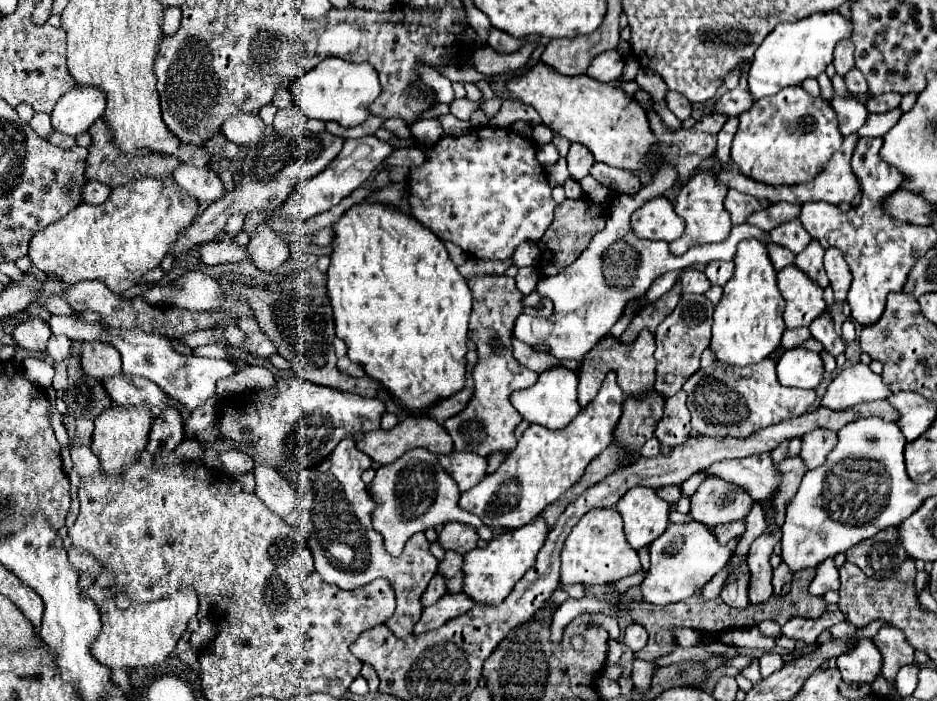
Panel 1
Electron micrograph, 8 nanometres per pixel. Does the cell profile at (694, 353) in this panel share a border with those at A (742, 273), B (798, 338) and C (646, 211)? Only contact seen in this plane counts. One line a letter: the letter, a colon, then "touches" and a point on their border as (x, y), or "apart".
A: touches (711, 326)
B: apart
C: apart

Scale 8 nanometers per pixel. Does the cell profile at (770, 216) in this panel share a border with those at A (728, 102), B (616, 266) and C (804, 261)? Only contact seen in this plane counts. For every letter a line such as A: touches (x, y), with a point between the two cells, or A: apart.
A: apart
B: touches (756, 227)
C: apart

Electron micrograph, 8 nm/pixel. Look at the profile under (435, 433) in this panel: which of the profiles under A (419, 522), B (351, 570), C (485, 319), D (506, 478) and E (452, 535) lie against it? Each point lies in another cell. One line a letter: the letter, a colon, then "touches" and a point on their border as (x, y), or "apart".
A: touches (412, 449)
B: touches (362, 451)
C: touches (449, 435)
D: apart
E: apart

